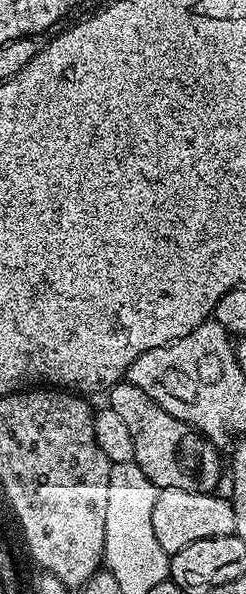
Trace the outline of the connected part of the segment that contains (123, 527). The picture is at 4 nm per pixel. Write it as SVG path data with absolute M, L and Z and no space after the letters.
M134 462L114 463L110 466L111 481L108 487L107 529L104 537L104 564L116 575L117 567L125 563L121 555L166 555L155 538L152 528L151 509L155 488L150 478L144 475Z

